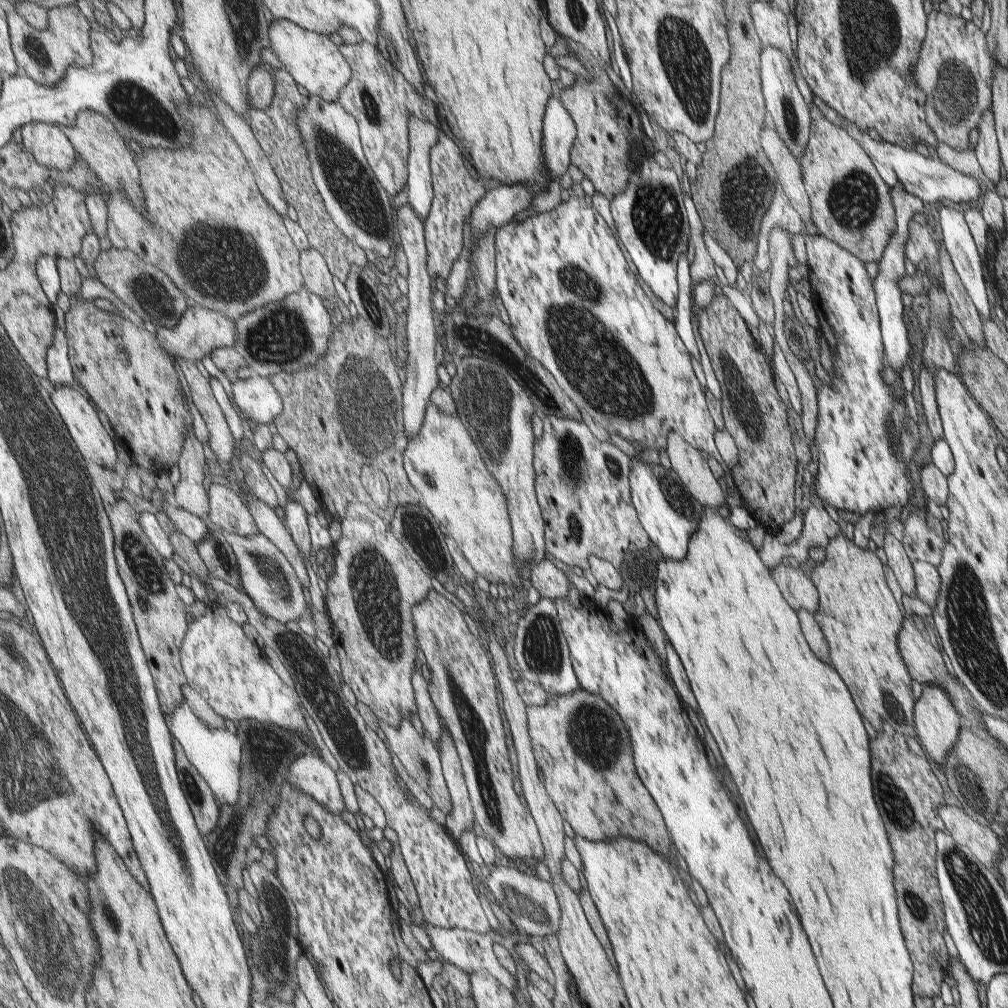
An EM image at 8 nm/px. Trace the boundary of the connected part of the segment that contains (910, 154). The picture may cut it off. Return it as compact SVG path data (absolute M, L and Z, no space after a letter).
M813 97L812 102L817 106L819 112L825 116L829 122L833 122L833 126L843 128L849 136L856 140L864 151L867 152L869 159L872 160L873 167L879 172L881 179L897 189L902 189L909 194L913 194L914 198L921 200L921 203L935 204L940 200L950 200L952 203L970 202L978 199L980 194L977 180L969 175L953 170L950 166L941 164L940 160L933 154L929 156L921 156L915 152L913 148L900 147L897 144L887 143L883 140L873 140L869 138L866 132L857 130L851 122L843 120L841 116L837 116L833 110L829 109L819 98Z

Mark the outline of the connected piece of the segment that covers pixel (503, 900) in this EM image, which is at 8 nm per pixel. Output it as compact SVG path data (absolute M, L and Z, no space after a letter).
M506 862L495 863L490 867L489 876L484 883L495 897L497 905L509 917L517 931L523 931L530 937L556 935L559 929L560 909L549 883L527 876Z

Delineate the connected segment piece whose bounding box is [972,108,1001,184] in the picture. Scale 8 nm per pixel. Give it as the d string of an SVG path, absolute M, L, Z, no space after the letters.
M987 108L984 114L981 114L979 124L977 124L977 140L973 150L977 163L981 167L981 172L989 182L995 184L999 182L999 152L994 134L993 116L991 108Z

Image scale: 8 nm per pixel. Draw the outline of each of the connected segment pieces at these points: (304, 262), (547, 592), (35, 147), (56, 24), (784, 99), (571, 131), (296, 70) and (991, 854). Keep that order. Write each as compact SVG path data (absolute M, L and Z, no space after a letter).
M319 250L301 251L300 268L304 274L306 287L320 298L335 301L335 284L329 266Z
M541 558L541 562L531 565L529 581L540 597L549 600L563 599L568 593L567 576L546 558Z
M31 122L24 125L20 132L26 150L33 154L37 163L57 170L71 170L77 162L75 151L69 136L57 124L49 122Z
M76 5L59 6L48 10L49 28L38 30L31 26L21 14L8 8L12 48L21 72L31 76L43 86L55 86L67 74L69 66L91 66L93 64L92 30L94 24Z
M766 47L764 53L761 54L760 84L767 119L777 130L777 134L779 134L777 138L781 138L781 142L787 146L791 156L800 162L809 139L810 108L807 108L807 104L803 102L803 98L795 86L787 56L783 56L783 52L779 52L775 47Z
M556 95L549 98L545 106L543 121L543 150L545 166L549 168L549 177L561 177L570 164L569 152L575 140L576 129L569 112L563 108Z
M288 19L273 20L270 24L270 38L274 54L294 80L307 89L310 95L319 96L326 102L339 101L341 90L344 90L355 76L340 46L329 40L329 36L307 30Z
M947 804L940 805L937 814L949 837L971 851L979 863L990 868L1003 847L989 825L972 820L961 808Z

